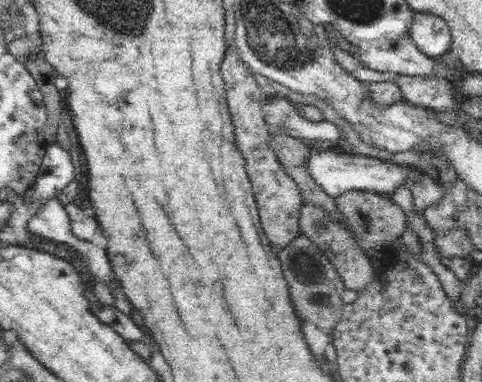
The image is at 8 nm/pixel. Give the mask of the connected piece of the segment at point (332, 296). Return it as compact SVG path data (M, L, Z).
M299 235L289 247L285 247L279 261L285 271L285 279L289 283L291 297L295 301L301 301L299 305L295 305L299 309L299 313L303 313L303 309L309 309L311 315L307 315L307 319L311 323L315 323L323 333L333 335L337 323L343 317L343 309L345 309L343 293L347 291L343 279L339 277L337 265L333 261L329 261L325 257L325 253L313 241L309 241L309 237L305 237L305 235Z

